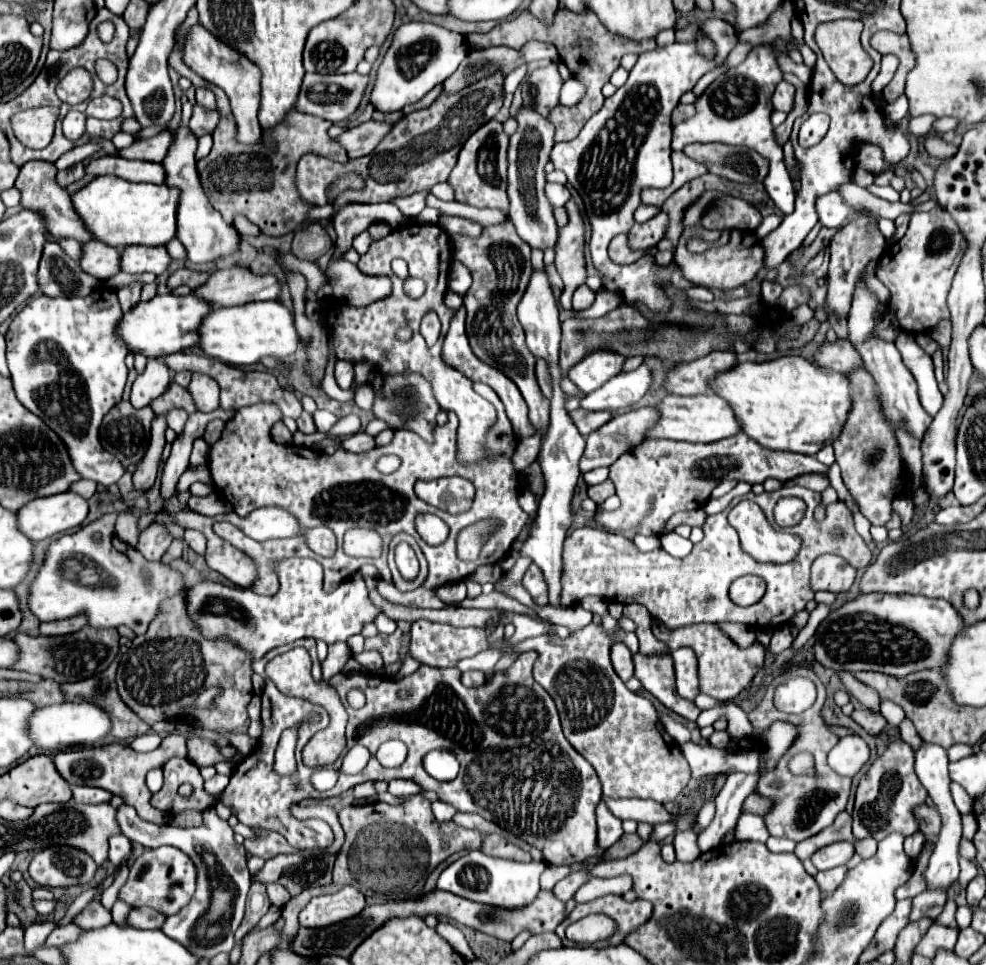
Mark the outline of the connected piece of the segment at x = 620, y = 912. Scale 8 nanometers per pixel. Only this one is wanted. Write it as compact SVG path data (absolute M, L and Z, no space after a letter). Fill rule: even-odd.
M607 895L607 897L595 899L595 901L585 903L585 905L577 905L577 907L567 915L567 919L557 927L557 931L555 931L555 933L561 937L563 945L569 947L569 939L565 937L565 929L567 929L571 923L575 923L575 919L581 919L581 917L585 917L585 915L589 915L589 913L605 913L605 915L609 915L611 919L615 919L617 925L619 925L619 931L617 931L611 939L595 943L595 947L599 947L599 949L603 947L603 949L605 949L605 947L609 947L609 945L621 945L621 943L625 943L625 937L627 937L631 931L635 931L635 929L639 929L641 925L645 925L647 919L651 919L653 905L647 903L647 901L627 903L627 901L623 901L621 897L615 897L615 895Z

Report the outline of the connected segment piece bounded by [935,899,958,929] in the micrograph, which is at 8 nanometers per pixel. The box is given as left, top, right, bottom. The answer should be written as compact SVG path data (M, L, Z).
M949 899L949 901L947 901L947 905L945 905L945 909L943 909L943 913L935 919L935 923L957 929L958 926L955 919L956 910L957 904L953 899Z

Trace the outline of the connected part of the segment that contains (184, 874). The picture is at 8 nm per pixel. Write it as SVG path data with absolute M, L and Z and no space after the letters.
M175 847L147 849L135 859L129 871L127 883L121 887L119 897L131 907L151 907L163 915L175 915L185 905L189 905L197 883L197 869L191 857Z

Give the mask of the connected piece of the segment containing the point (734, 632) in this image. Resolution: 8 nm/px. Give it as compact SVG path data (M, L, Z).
M721 623L721 629L723 629L731 639L735 639L735 643L739 643L741 647L751 645L753 639L755 639L753 627L743 627L743 625L739 625L739 623Z

